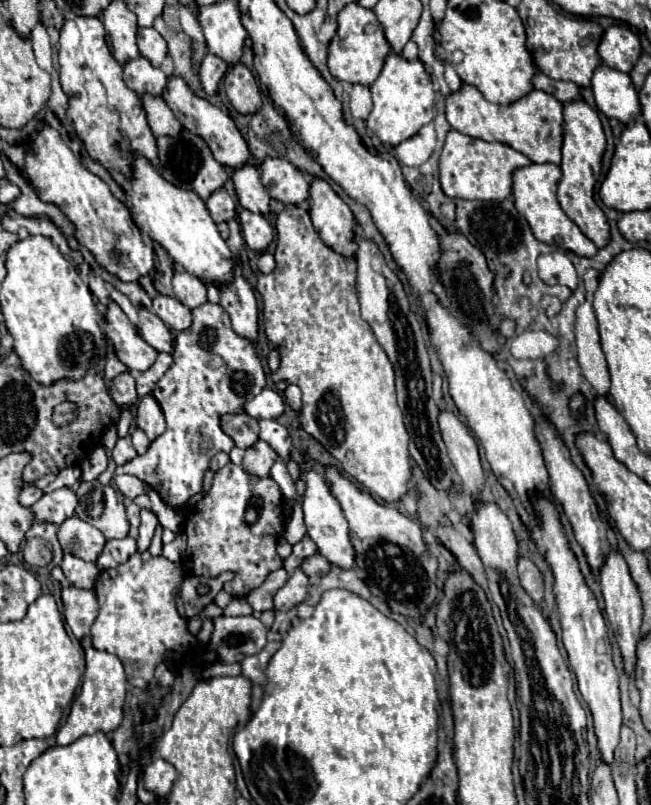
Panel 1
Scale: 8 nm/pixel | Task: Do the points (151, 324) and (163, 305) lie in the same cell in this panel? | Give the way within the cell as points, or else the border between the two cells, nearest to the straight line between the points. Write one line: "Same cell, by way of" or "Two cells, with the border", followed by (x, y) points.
Two cells, with the border (151, 309), (174, 334)

